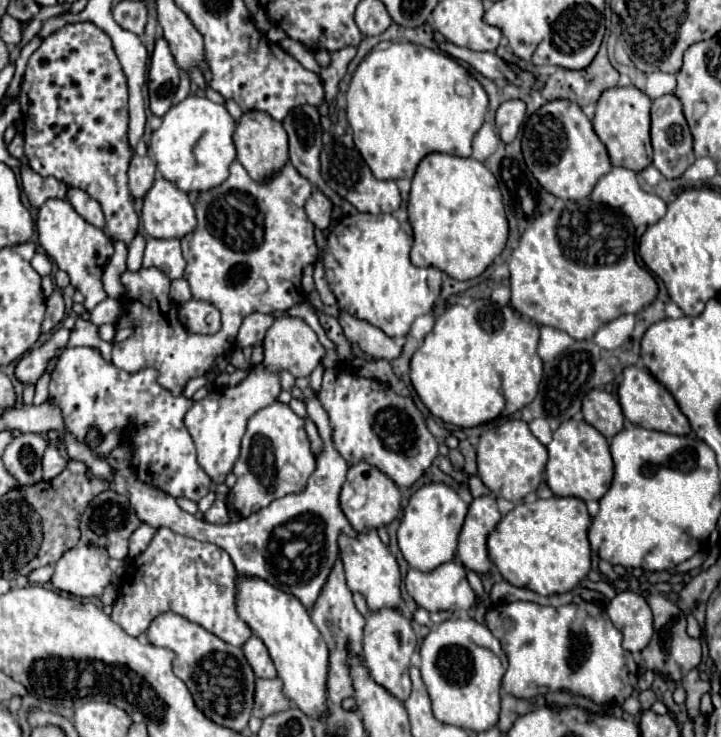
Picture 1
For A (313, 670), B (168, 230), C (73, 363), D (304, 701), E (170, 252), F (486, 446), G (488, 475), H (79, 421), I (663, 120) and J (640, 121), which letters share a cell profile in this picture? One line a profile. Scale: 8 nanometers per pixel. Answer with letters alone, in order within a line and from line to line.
A D
B
C H
E
F G
I
J

